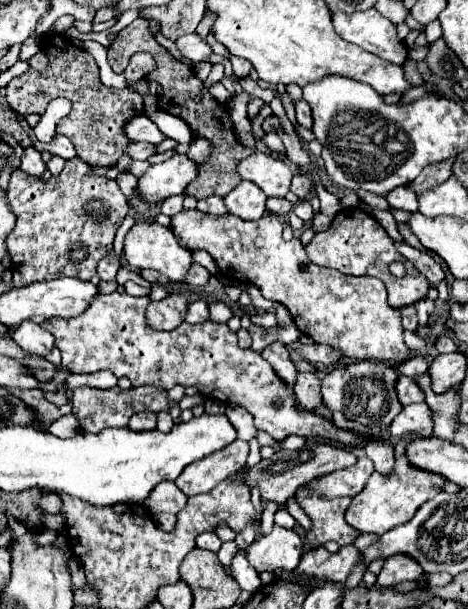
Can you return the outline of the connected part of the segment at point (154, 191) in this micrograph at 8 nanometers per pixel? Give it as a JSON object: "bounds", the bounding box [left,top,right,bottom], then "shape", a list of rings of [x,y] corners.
{"bounds":[138,154,200,202],"shape":[[[176,154],[168,162],[154,164],[144,176],[138,178],[138,190],[144,202],[162,202],[168,196],[184,194],[188,182],[196,178],[200,164],[186,154]]]}

